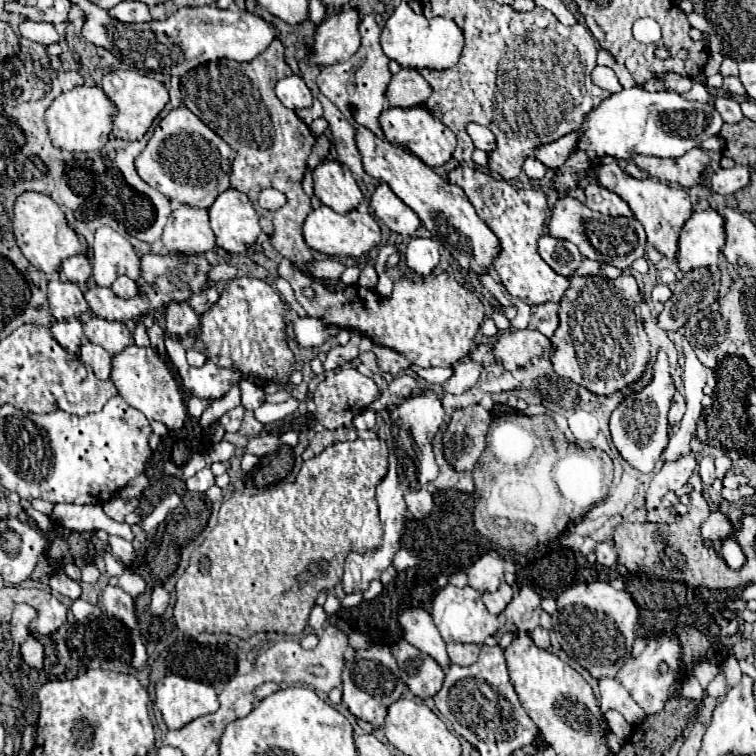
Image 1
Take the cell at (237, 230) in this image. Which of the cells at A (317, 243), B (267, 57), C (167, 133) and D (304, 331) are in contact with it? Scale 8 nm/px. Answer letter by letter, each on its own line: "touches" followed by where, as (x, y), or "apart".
A: apart
B: touches (248, 200)
C: touches (217, 196)
D: apart

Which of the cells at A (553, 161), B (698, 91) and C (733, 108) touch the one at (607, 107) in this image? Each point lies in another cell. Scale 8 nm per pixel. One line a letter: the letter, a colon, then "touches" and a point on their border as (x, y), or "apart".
A: touches (571, 152)
B: touches (695, 100)
C: touches (718, 112)

